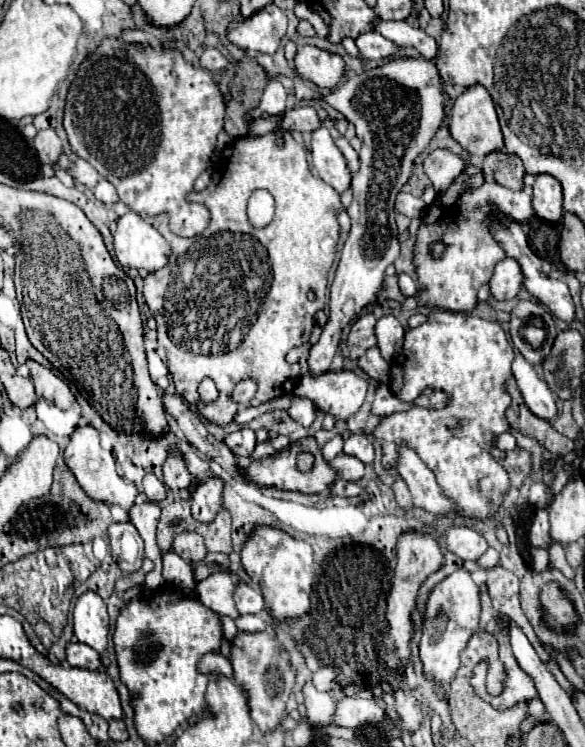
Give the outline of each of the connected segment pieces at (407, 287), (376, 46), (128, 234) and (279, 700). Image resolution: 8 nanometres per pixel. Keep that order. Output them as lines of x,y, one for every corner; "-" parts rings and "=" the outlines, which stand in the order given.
406,273
398,275
398,287
400,287
404,297
412,297
416,293
416,281
410,275
406,275
=
372,31
372,33
364,33
356,39
356,45
360,49
360,53
366,59
384,59
384,57
392,57
398,51
398,45
388,41
386,37
382,37
380,33
=
132,209
116,219
114,253
122,267
156,271
168,263
170,245
=
238,633
232,643
230,663
234,667
234,681
244,689
250,717
256,721
260,731
276,729
286,715
286,701
292,693
296,683
296,669
292,667
290,659
286,657
284,645
272,633

